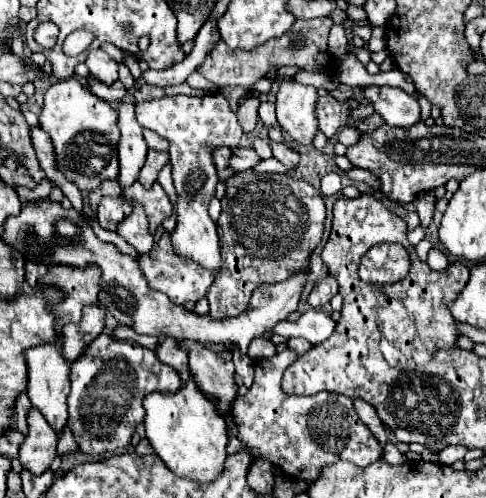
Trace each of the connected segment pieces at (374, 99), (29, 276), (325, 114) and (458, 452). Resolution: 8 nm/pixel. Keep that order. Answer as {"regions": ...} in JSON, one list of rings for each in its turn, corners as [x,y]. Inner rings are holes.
{"regions":[[[[380,86],[362,88],[362,96],[374,106],[386,124],[410,128],[420,122],[420,106],[412,94],[406,94],[400,88],[386,88],[386,94]]],[[[26,262],[26,282],[28,282],[30,286],[36,286],[38,278],[44,276],[46,270],[48,270],[48,268],[46,268],[44,264],[32,264],[32,262]]],[[[330,94],[322,96],[316,104],[316,116],[318,116],[318,126],[326,134],[326,138],[336,136],[340,130],[340,102],[334,100]]],[[[456,444],[456,446],[446,446],[442,452],[440,452],[440,462],[442,464],[454,464],[458,460],[464,460],[468,448],[462,446],[462,444]]]]}

